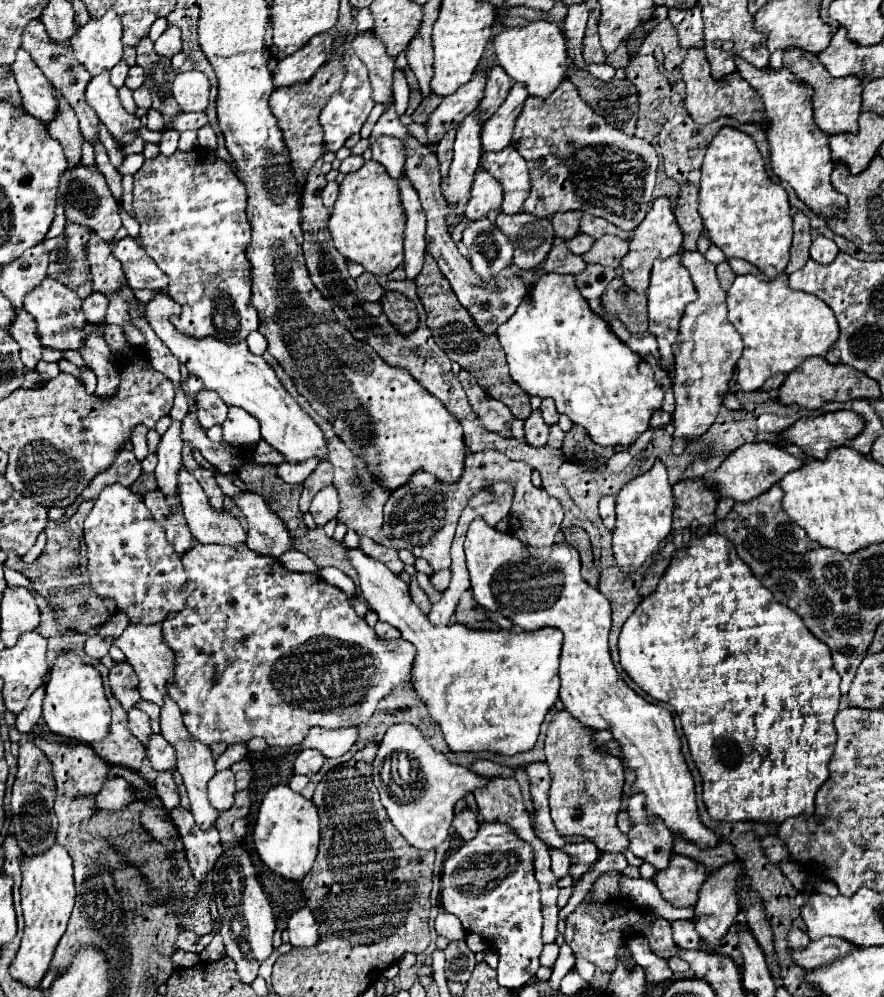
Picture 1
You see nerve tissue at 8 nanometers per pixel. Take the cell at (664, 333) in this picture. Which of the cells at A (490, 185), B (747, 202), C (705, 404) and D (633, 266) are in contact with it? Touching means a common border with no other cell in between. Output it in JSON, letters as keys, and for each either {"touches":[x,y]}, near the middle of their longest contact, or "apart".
{"A":"apart","B":"apart","C":{"touches":[684,308]},"D":{"touches":[652,268]}}

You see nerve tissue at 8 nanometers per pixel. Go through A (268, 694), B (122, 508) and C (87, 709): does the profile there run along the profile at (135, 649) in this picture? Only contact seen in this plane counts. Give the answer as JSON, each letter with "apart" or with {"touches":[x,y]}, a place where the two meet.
{"A":{"touches":[172,656]},"B":{"touches":[145,624]},"C":"apart"}

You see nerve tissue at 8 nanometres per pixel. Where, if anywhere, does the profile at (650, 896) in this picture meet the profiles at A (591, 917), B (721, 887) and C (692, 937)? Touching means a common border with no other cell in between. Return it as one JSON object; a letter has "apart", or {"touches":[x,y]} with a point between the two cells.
{"A":{"touches":[633,904]},"B":{"touches":[694,913]},"C":{"touches":[682,919]}}

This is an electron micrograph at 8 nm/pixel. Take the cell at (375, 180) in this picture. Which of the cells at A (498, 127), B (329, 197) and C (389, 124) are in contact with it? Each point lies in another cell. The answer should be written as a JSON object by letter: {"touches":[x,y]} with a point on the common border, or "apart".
{"A":"apart","B":{"touches":[337,196]},"C":"apart"}

